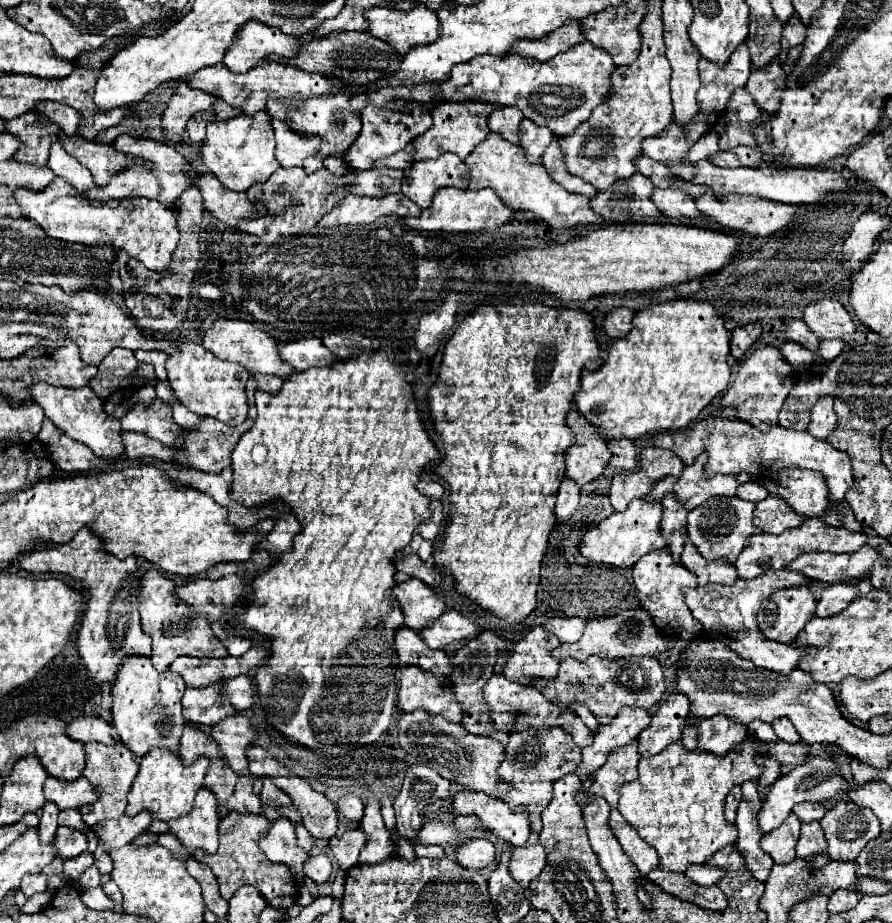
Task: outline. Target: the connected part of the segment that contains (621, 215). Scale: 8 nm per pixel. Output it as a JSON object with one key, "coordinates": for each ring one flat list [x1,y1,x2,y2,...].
{"coordinates":[[642,173,616,181,610,189,592,199,592,209,604,217,604,223,660,221,664,215,652,203,652,181]]}

